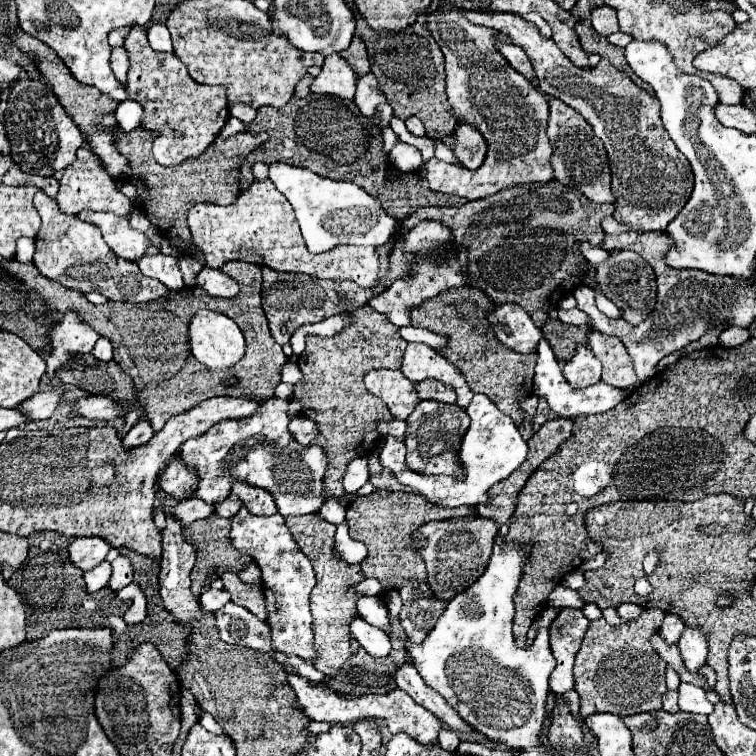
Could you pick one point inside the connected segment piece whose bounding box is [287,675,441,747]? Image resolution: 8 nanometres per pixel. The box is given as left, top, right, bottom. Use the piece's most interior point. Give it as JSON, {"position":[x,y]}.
{"position":[319,703]}

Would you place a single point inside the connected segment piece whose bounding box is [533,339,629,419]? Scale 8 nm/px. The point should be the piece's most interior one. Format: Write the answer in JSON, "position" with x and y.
{"position":[549,383]}

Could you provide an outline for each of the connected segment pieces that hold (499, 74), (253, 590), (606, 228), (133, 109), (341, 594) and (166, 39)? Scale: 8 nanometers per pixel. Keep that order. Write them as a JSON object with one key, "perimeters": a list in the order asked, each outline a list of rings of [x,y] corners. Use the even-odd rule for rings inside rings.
{"perimeters":[[[[457,11],[427,15],[427,27],[445,55],[447,97],[459,119],[475,125],[489,143],[487,159],[477,171],[461,171],[441,160],[429,161],[429,187],[439,193],[459,195],[469,201],[495,195],[507,187],[551,181],[553,169],[549,157],[553,153],[547,137],[549,103],[521,73],[517,73],[503,55],[493,47],[495,31],[471,23]]],[[[223,573],[221,581],[225,585],[225,589],[231,595],[231,601],[235,605],[241,605],[245,609],[249,609],[255,617],[259,617],[261,621],[267,619],[267,609],[265,609],[265,597],[259,585],[245,585],[239,581],[239,577],[235,573]]],[[[605,217],[601,221],[601,227],[603,227],[603,233],[605,235],[619,235],[619,233],[625,233],[627,231],[627,227],[621,225],[621,223],[617,223],[613,217]]],[[[127,99],[123,103],[117,105],[115,109],[115,121],[117,121],[117,127],[121,131],[131,131],[131,129],[137,129],[139,123],[141,123],[141,115],[143,115],[143,109],[139,103]]],[[[317,513],[287,517],[285,525],[289,527],[299,549],[315,565],[315,573],[317,573],[317,585],[311,591],[311,613],[313,613],[313,635],[315,635],[313,641],[319,657],[315,657],[313,665],[325,675],[335,675],[341,669],[341,665],[353,655],[349,643],[349,621],[357,615],[355,587],[359,581],[363,581],[363,573],[359,565],[349,565],[333,555],[335,525],[323,521]]],[[[155,23],[151,25],[149,29],[149,45],[155,49],[155,51],[163,51],[163,53],[171,53],[173,51],[173,45],[171,45],[171,37],[169,37],[169,31],[163,23]]]]}

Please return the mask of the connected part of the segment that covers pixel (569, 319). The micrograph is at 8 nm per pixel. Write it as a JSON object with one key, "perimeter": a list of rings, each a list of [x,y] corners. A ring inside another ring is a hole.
{"perimeter":[[[557,309],[557,313],[559,313],[559,319],[563,321],[563,323],[569,323],[569,325],[589,325],[589,317],[581,311],[581,309],[569,309],[569,311],[565,311],[565,309]]]}

